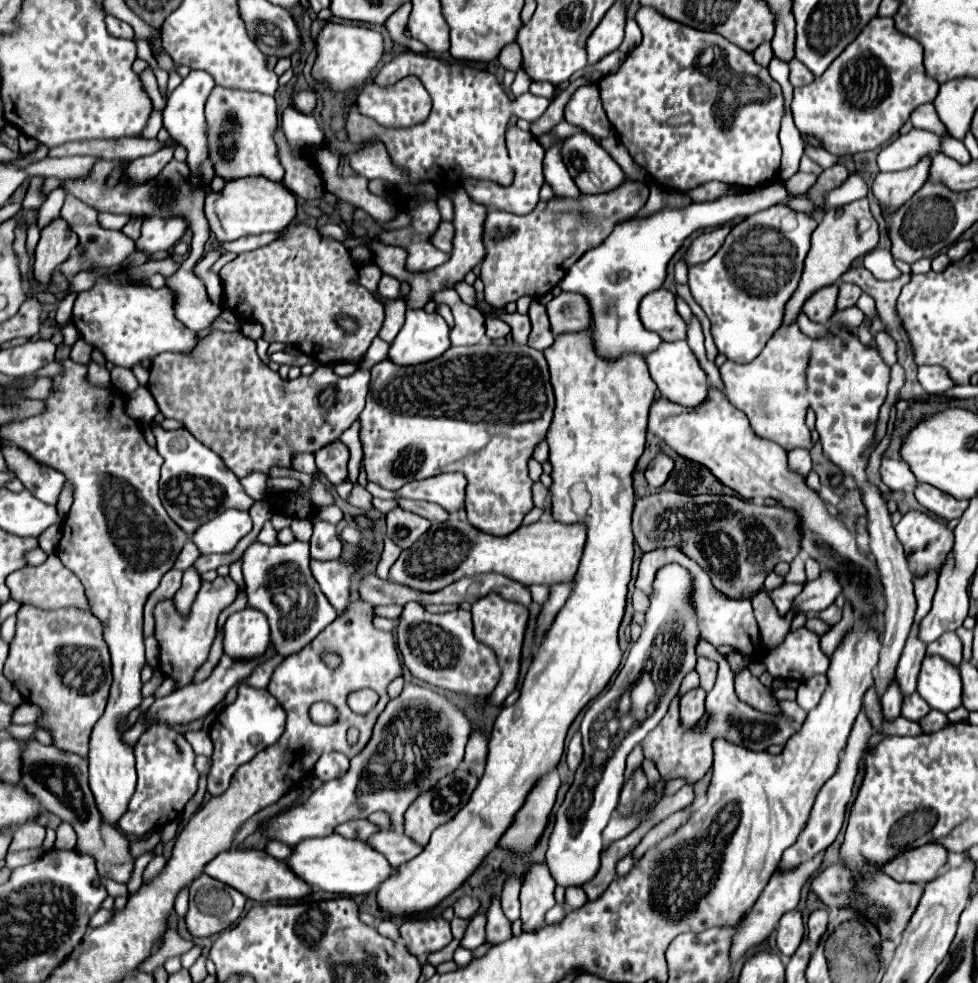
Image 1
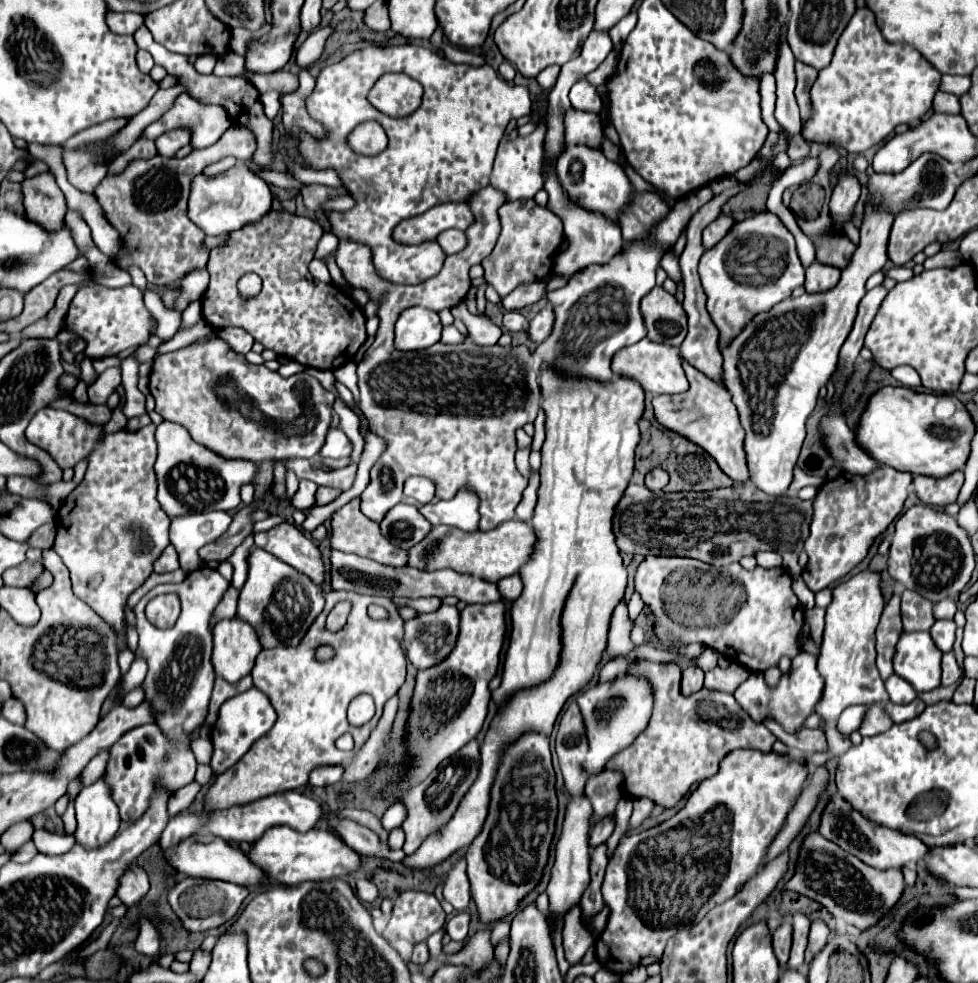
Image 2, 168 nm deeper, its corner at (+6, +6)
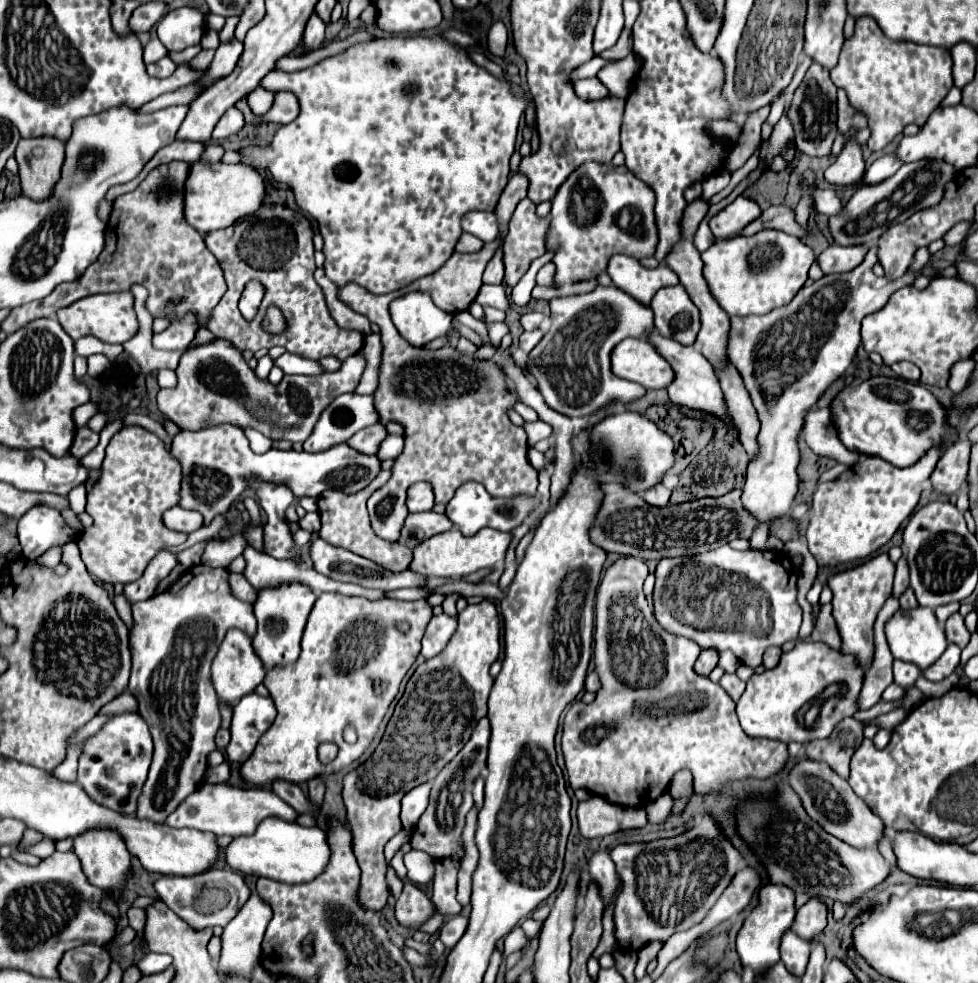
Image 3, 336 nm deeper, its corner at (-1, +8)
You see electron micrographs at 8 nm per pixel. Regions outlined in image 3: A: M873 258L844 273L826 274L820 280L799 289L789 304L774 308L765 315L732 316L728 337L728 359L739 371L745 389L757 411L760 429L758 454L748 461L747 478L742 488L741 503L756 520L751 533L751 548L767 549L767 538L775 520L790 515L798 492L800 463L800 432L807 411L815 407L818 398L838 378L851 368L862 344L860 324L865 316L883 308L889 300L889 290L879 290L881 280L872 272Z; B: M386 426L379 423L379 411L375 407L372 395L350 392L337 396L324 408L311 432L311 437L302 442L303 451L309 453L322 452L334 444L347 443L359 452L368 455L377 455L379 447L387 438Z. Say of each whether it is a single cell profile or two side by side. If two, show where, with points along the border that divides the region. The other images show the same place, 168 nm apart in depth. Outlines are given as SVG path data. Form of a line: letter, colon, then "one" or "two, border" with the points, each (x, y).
A: one
B: two, border (378, 423), (375, 422), (358, 429), (345, 442)

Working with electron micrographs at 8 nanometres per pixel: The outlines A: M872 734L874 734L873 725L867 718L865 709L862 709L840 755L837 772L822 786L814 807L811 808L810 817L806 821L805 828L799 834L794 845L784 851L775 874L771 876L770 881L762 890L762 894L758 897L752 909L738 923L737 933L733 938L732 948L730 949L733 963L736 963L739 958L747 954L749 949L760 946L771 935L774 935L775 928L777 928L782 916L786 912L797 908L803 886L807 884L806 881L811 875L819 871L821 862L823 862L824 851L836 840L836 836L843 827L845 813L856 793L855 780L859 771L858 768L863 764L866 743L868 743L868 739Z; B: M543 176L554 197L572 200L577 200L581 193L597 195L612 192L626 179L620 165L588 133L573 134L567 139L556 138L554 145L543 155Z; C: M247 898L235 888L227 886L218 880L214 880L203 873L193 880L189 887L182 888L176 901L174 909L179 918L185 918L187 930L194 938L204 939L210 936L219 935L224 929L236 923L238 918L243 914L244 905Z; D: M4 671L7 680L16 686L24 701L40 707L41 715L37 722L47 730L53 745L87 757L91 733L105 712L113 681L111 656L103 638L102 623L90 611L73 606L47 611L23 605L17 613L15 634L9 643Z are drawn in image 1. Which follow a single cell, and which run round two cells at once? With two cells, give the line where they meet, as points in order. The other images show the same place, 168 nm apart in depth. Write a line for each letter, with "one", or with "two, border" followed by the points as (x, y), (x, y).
A: two, border (823, 852), (820, 851), (812, 858), (799, 863), (789, 871), (775, 873)
B: two, border (565, 139), (562, 142), (560, 151), (562, 161), (568, 174), (581, 192)
C: two, border (189, 887), (188, 906), (184, 914), (185, 917)
D: one

